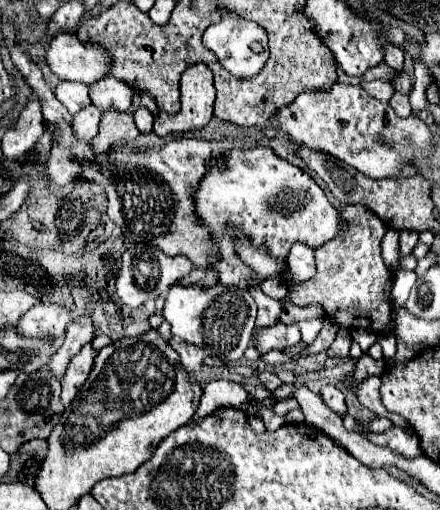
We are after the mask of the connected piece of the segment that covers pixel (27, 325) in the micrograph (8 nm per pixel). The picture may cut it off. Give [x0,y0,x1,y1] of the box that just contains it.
[18,301,70,343]

